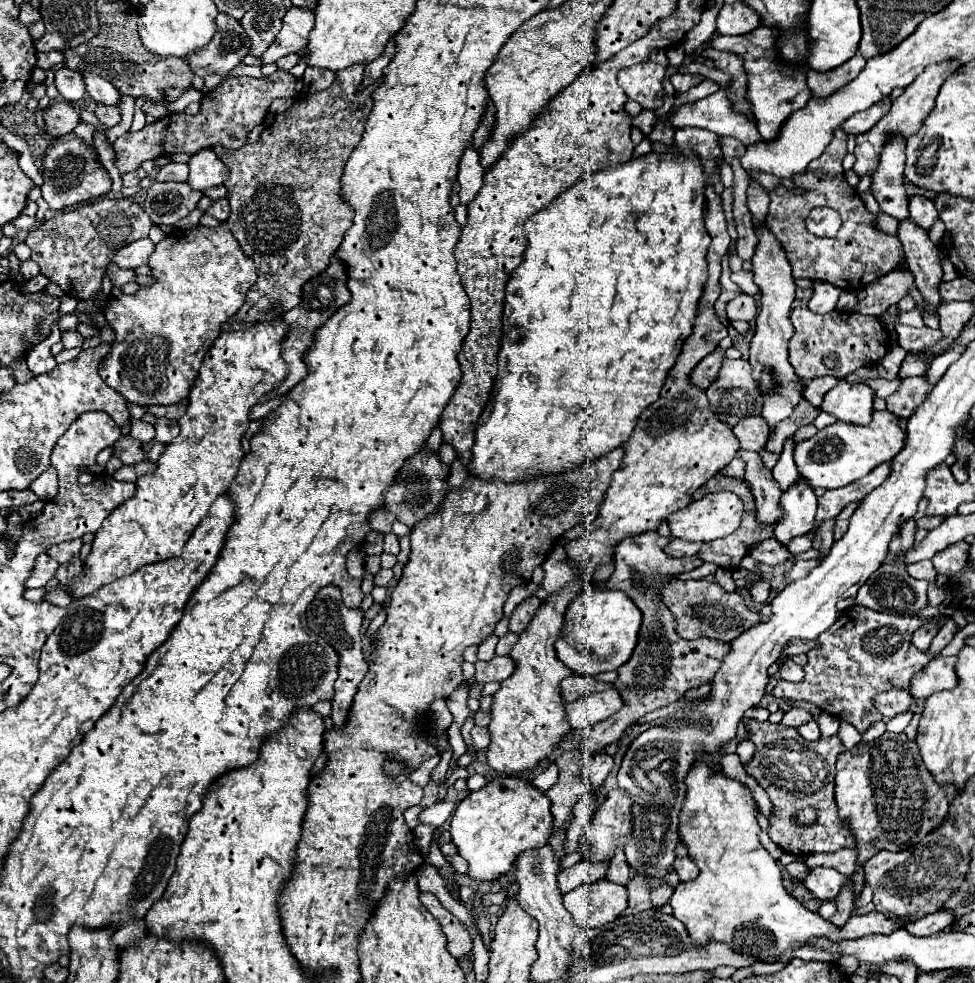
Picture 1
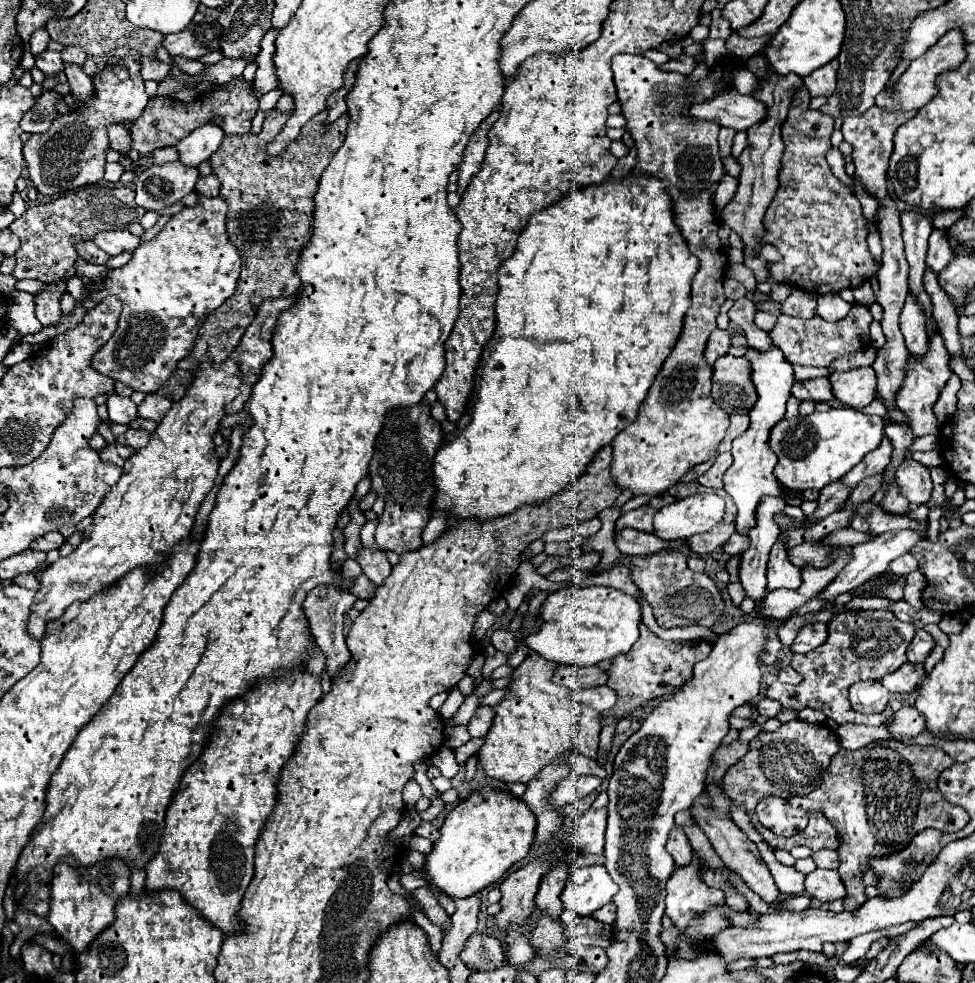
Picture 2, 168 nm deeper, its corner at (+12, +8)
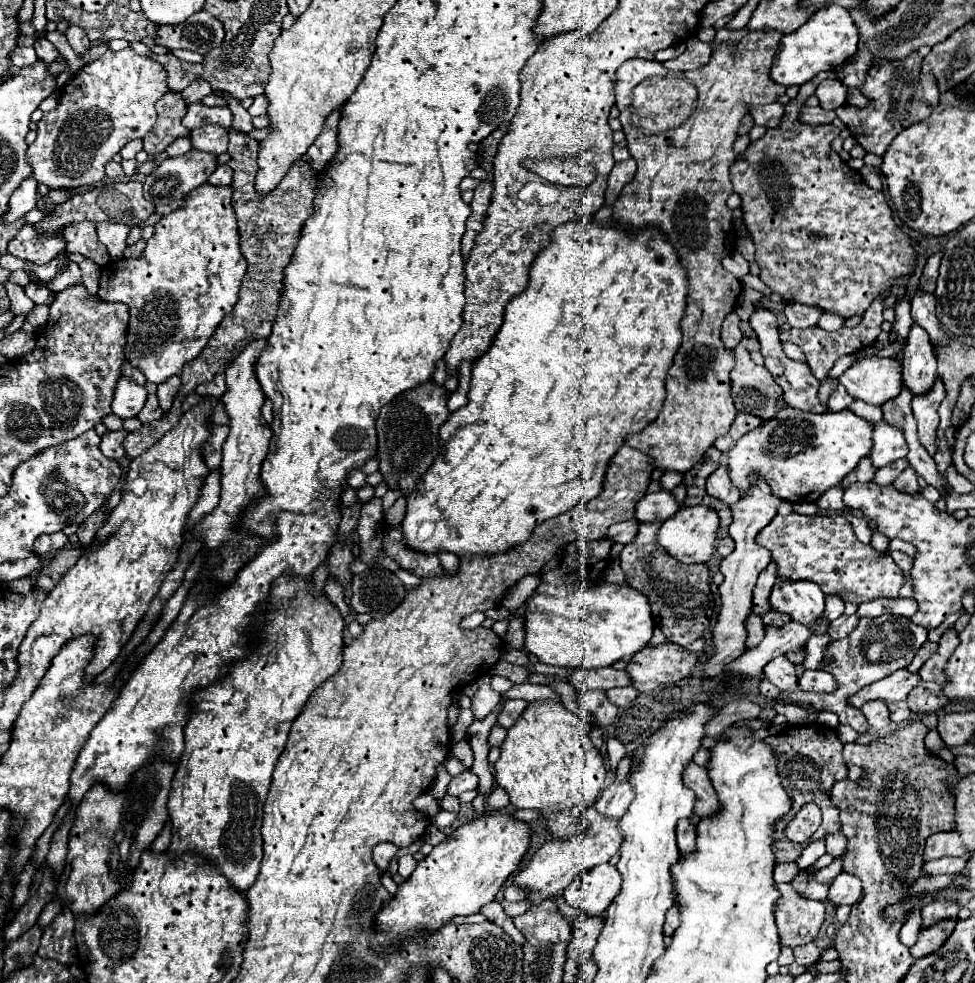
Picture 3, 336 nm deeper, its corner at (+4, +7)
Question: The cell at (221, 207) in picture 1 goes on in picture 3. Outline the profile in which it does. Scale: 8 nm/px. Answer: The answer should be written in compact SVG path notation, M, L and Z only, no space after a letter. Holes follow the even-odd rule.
M218 165L216 171L208 179L210 185L230 185L232 183L232 169L228 165Z

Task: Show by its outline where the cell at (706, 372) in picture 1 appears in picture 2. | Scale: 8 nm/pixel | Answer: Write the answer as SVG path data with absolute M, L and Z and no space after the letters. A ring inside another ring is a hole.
M714 330L708 338L708 344L706 344L706 350L704 350L704 358L708 364L714 364L718 356L724 356L730 348L730 334L728 330Z

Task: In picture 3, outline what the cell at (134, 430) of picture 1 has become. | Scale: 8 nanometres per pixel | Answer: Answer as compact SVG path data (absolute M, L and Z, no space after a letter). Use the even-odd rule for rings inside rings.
M120 377L116 391L114 391L114 401L112 401L112 413L116 413L122 419L136 417L136 413L144 407L146 403L146 389L138 385L136 381Z

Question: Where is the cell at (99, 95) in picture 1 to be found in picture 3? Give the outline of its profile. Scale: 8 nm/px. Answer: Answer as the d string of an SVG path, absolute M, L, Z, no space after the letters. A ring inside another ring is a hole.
M68 25L68 31L66 31L66 37L68 37L68 43L72 45L72 49L82 55L86 49L88 49L88 37L86 37L86 31L78 25Z

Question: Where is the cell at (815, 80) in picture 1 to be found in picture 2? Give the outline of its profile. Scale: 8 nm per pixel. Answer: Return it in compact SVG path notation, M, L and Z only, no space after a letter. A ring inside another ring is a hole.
M838 60L814 70L804 78L804 86L808 88L810 96L830 96L836 90L836 76L838 76Z

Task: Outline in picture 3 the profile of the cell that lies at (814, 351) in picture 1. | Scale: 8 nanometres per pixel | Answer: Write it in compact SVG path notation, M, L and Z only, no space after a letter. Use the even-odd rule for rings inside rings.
M884 295L874 299L874 303L872 303L872 305L868 307L868 311L862 315L862 321L860 321L856 327L852 327L852 329L842 327L842 329L834 331L834 333L828 333L828 331L824 331L824 329L820 329L820 327L814 325L814 327L808 327L808 329L780 331L780 339L782 339L782 341L792 341L792 343L796 343L796 345L802 349L802 353L806 355L806 363L810 365L814 377L816 377L816 379L826 379L826 377L828 377L828 371L832 369L832 365L834 365L834 361L836 361L838 357L850 355L850 353L860 351L860 349L866 349L866 347L870 347L870 345L876 341L878 333L882 331L882 329L880 329L882 321L884 321L884 315L882 315L882 313L884 313Z

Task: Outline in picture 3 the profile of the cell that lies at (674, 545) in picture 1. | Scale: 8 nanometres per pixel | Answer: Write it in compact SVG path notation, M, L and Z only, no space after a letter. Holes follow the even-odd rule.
M628 519L628 521L620 521L620 523L614 523L610 525L608 529L608 537L616 543L630 543L638 533L638 521L636 519Z

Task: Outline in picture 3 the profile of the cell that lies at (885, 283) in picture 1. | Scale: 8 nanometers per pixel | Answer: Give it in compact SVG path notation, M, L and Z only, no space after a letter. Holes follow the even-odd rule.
M824 313L818 321L818 327L826 329L826 331L838 331L838 329L842 329L842 325L844 325L844 319L834 313Z

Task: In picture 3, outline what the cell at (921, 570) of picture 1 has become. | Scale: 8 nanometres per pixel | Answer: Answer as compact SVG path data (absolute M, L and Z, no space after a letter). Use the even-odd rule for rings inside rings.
M890 551L890 555L892 555L892 559L896 561L896 565L904 571L904 573L910 573L910 569L912 569L912 557L908 557L906 553L902 553L902 551Z

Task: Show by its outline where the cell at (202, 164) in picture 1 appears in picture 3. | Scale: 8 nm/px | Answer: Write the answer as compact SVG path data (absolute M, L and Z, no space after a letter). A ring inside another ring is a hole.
M202 125L190 133L192 145L196 149L220 155L228 149L228 133L222 129L222 125Z

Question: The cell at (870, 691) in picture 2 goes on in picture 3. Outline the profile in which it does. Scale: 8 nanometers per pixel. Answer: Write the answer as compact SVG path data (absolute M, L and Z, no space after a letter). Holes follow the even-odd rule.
M870 701L862 707L862 713L870 721L870 729L876 735L886 735L890 731L890 713L884 701Z

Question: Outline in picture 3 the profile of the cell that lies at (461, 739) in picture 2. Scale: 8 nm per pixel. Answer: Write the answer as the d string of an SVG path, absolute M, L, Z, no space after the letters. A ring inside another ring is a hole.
M464 739L464 741L460 741L460 743L456 743L456 745L454 745L454 749L452 749L452 753L462 761L462 765L464 765L466 769L470 769L470 767L472 767L474 757L472 757L472 749L470 749L470 745L468 745L468 741L466 741L466 739Z

